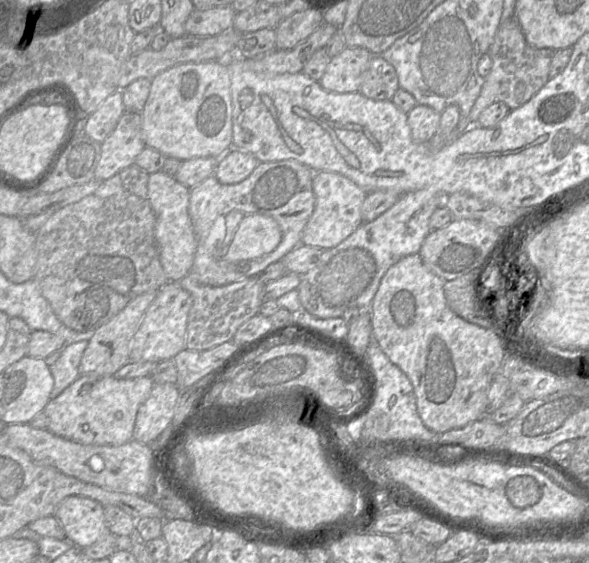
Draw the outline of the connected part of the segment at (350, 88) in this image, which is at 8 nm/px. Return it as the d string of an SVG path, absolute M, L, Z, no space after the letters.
M345 47L332 57L318 83L334 93L351 93L360 89L372 55L361 47Z

